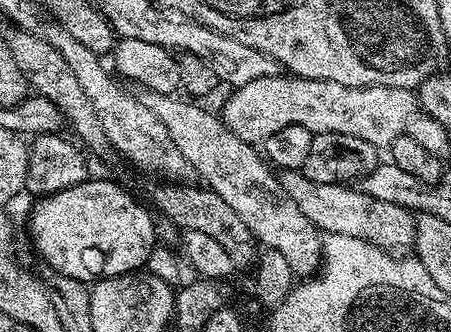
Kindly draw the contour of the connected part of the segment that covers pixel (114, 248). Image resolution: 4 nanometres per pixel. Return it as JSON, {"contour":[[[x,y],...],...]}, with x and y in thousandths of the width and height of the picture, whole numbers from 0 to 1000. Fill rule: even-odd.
{"contour":[[[200,533],[157,569],[89,590],[80,608],[64,648],[64,696],[73,705],[84,762],[118,801],[115,813],[124,825],[182,846],[213,846],[304,822],[328,795],[330,765],[350,741],[341,639],[328,620],[322,627],[290,578],[275,575],[264,554],[242,539]]]}

